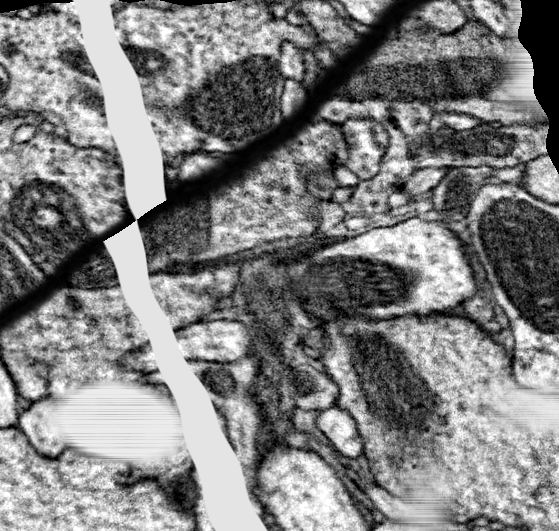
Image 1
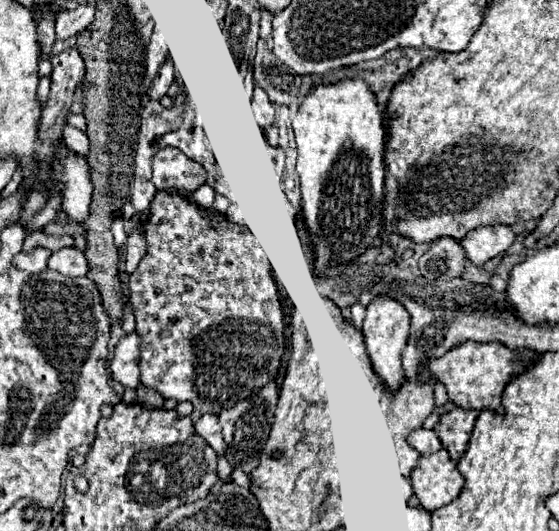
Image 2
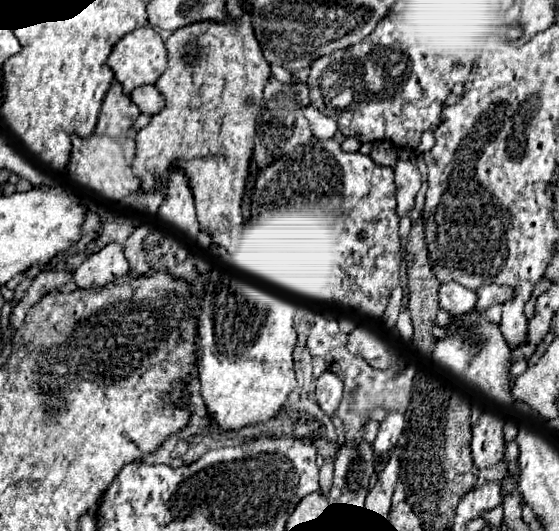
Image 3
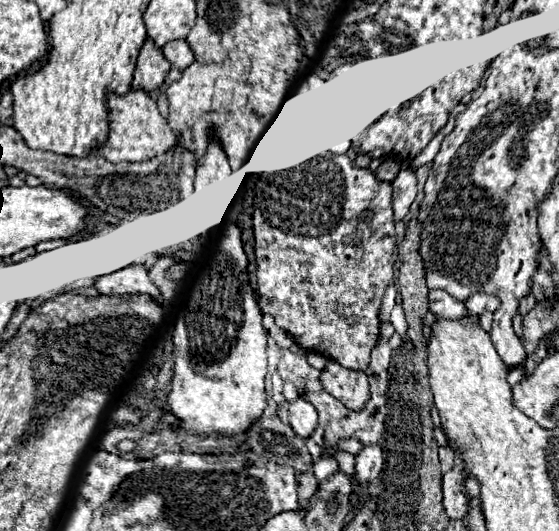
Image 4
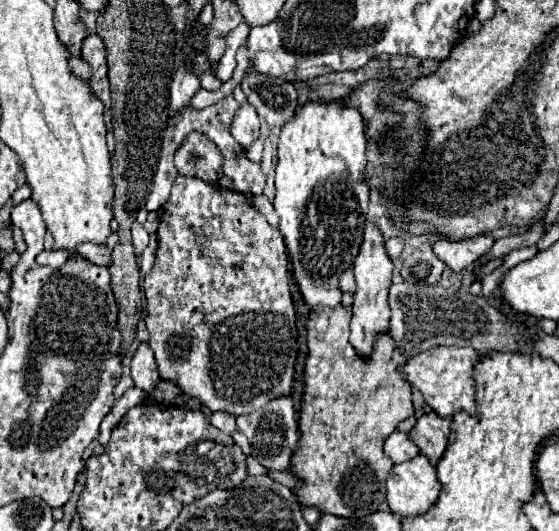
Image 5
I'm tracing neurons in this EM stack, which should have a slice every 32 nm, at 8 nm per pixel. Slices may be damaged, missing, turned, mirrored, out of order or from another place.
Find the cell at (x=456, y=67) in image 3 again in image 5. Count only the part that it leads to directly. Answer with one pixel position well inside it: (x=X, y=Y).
(x=159, y=459)

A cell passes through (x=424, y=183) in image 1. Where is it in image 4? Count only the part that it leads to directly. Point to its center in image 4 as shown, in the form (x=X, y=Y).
(x=301, y=416)

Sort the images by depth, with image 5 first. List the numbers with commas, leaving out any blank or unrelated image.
5, 4, 3, 2, 1

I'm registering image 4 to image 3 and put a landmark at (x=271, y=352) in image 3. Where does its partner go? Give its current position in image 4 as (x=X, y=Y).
(x=243, y=375)

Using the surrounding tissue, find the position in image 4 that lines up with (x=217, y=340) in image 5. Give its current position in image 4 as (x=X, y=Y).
(x=331, y=218)

